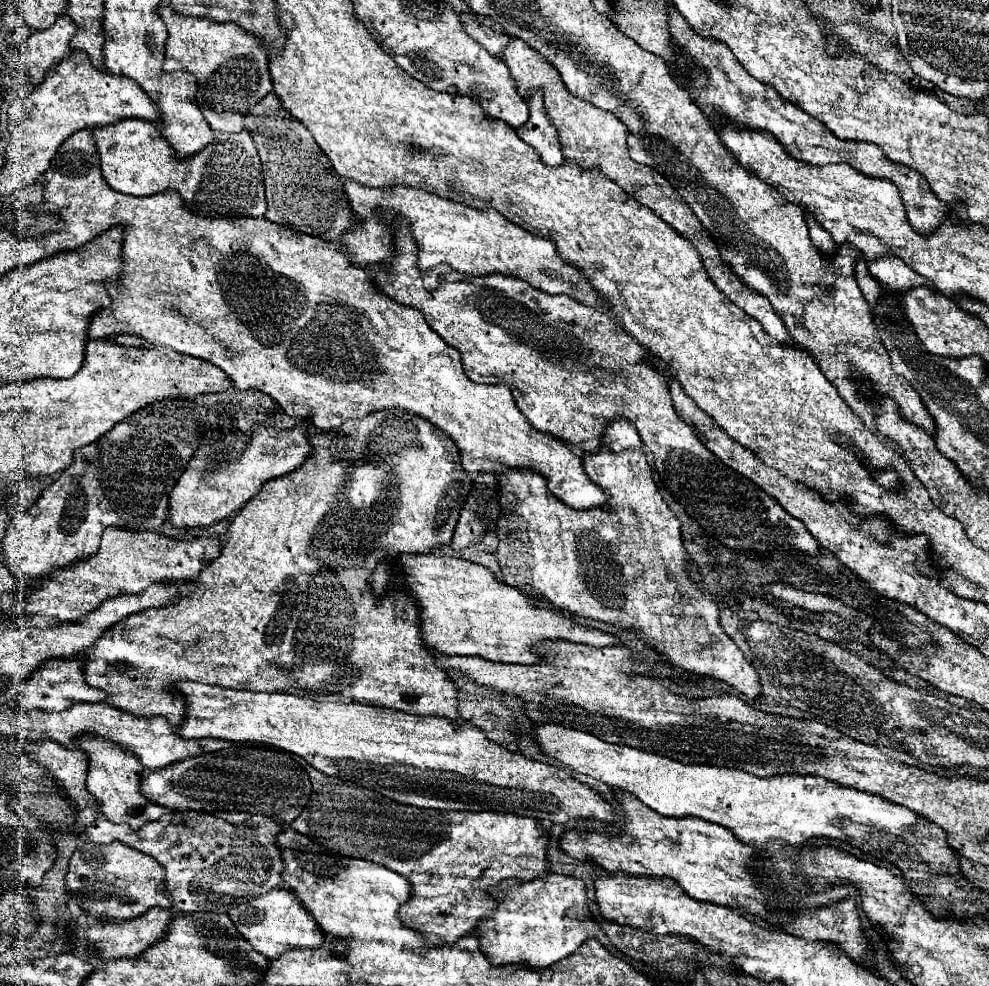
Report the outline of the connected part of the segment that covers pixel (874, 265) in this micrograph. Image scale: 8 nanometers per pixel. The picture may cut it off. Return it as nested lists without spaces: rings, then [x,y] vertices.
[[[880,257],[876,261],[868,261],[868,271],[888,291],[906,291],[916,285],[930,285],[928,279],[916,275],[916,271],[904,265],[898,257]]]

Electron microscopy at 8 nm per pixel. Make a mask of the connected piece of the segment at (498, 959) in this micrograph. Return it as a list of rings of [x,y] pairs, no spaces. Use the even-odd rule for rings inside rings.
[[[556,873],[532,881],[511,878],[492,887],[490,893],[498,899],[498,909],[480,921],[476,935],[480,937],[482,953],[494,965],[520,963],[530,969],[542,969],[572,955],[586,939],[594,937],[602,945],[608,943],[600,923],[590,913],[582,879]]]

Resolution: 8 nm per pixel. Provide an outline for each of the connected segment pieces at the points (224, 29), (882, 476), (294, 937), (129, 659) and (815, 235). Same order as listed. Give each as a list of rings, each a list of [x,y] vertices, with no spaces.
[[[160,5],[158,13],[168,29],[164,71],[188,71],[196,75],[196,103],[214,131],[242,131],[248,111],[272,91],[266,49],[236,23],[216,23],[206,17],[182,17],[168,5]]]
[[[874,471],[876,475],[876,481],[882,485],[882,487],[896,487],[898,485],[898,477],[894,471]]]
[[[286,887],[272,889],[248,905],[238,905],[230,909],[228,915],[240,935],[268,959],[278,959],[280,953],[292,947],[322,947],[324,943],[324,931],[316,927],[316,919],[308,917],[308,911],[304,911],[304,905],[300,899],[296,899],[296,893],[288,891]]]
[[[384,409],[376,411],[364,419],[350,419],[336,431],[322,431],[314,433],[314,453],[306,459],[306,463],[280,479],[272,479],[264,484],[264,489],[252,497],[246,507],[232,519],[226,541],[222,543],[220,557],[212,559],[202,571],[198,581],[188,581],[180,585],[182,599],[176,605],[147,609],[136,613],[106,629],[102,637],[88,649],[84,649],[84,681],[96,689],[106,693],[106,701],[116,709],[140,715],[140,717],[164,717],[172,727],[180,725],[184,717],[184,705],[180,703],[176,693],[172,691],[170,683],[176,681],[198,681],[208,685],[220,685],[230,689],[250,689],[250,691],[284,691],[284,693],[298,693],[298,691],[326,691],[326,693],[340,693],[344,695],[346,703],[360,701],[366,705],[382,705],[406,713],[416,715],[440,715],[448,717],[452,723],[458,723],[458,697],[454,681],[448,673],[436,665],[436,651],[428,649],[422,637],[420,625],[420,605],[416,599],[406,591],[402,571],[396,567],[392,569],[394,583],[378,597],[368,587],[368,577],[380,563],[394,563],[396,557],[408,553],[426,553],[436,547],[444,547],[452,541],[452,533],[464,505],[464,499],[470,491],[470,477],[460,465],[460,455],[454,441],[444,433],[438,431],[430,421],[410,415],[400,409]]]
[[[806,213],[806,221],[808,221],[808,227],[810,227],[810,239],[814,241],[814,245],[818,245],[824,253],[832,253],[834,247],[836,247],[834,239],[816,223],[816,219],[810,213]]]

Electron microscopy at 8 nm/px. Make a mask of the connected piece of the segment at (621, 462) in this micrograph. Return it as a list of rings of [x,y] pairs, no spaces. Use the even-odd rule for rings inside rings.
[[[618,419],[608,425],[600,451],[584,455],[584,471],[612,495],[608,507],[588,511],[566,507],[548,491],[546,479],[530,469],[504,469],[498,475],[502,513],[496,531],[500,539],[496,557],[502,569],[502,581],[528,595],[542,595],[556,609],[568,609],[572,615],[586,615],[632,629],[656,651],[666,655],[680,671],[710,675],[726,681],[746,697],[756,699],[760,695],[758,673],[744,659],[738,645],[724,633],[716,595],[704,587],[698,563],[692,561],[684,549],[680,521],[660,497],[638,431],[628,419]]]

